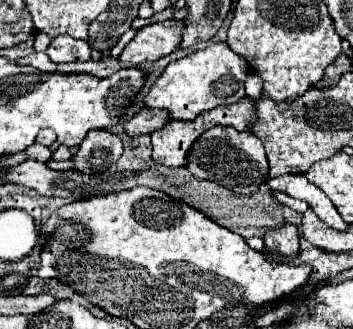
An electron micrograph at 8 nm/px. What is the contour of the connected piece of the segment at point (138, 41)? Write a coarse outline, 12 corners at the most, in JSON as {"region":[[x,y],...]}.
{"region":[[183,21],[147,25],[119,59],[139,65],[179,47]]}

